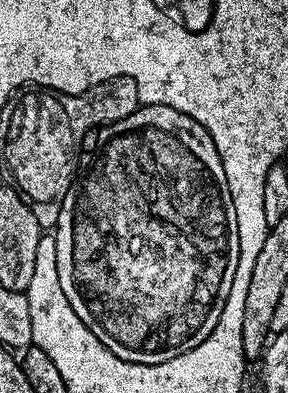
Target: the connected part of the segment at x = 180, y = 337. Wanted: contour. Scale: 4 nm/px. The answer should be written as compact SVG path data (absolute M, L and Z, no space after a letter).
M145 104L129 118L121 118L98 129L95 149L87 161L82 161L74 184L65 194L61 214L57 218L53 235L57 250L57 278L61 278L61 290L69 298L69 306L77 310L77 318L93 330L93 334L117 358L134 364L165 364L178 361L181 354L201 346L205 338L217 326L221 310L225 310L225 298L232 294L233 276L237 274L239 259L239 239L237 238L237 210L233 210L233 198L229 194L229 182L225 182L225 166L217 154L217 146L211 133L205 130L194 116L181 114L173 106L164 104Z

